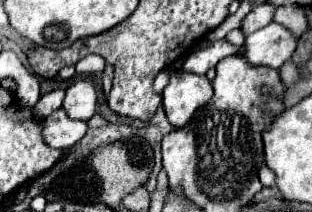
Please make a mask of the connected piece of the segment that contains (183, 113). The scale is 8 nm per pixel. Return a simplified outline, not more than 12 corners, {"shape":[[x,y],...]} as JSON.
{"shape":[[174,72],[162,92],[168,122],[182,128],[212,98],[206,76]]}

